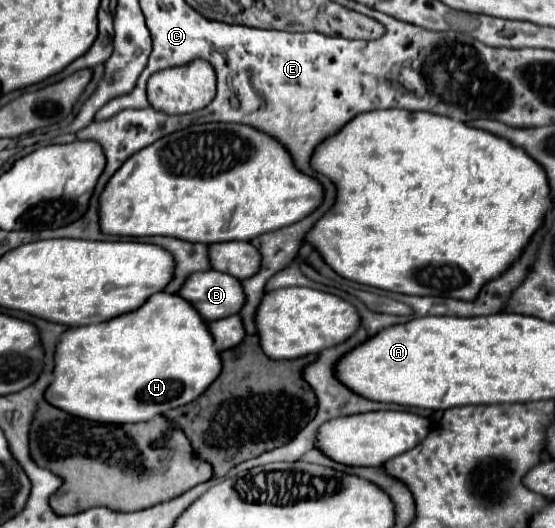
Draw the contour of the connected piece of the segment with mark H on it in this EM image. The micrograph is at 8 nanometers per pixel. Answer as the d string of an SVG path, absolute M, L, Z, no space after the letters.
M162 292L162 296L148 300L146 308L138 308L134 316L122 316L122 320L110 320L110 324L78 326L66 332L58 344L54 378L46 390L46 402L64 412L72 412L72 416L82 416L94 422L148 422L158 414L200 398L220 372L222 360L220 352L214 348L214 336L208 322L182 296Z

